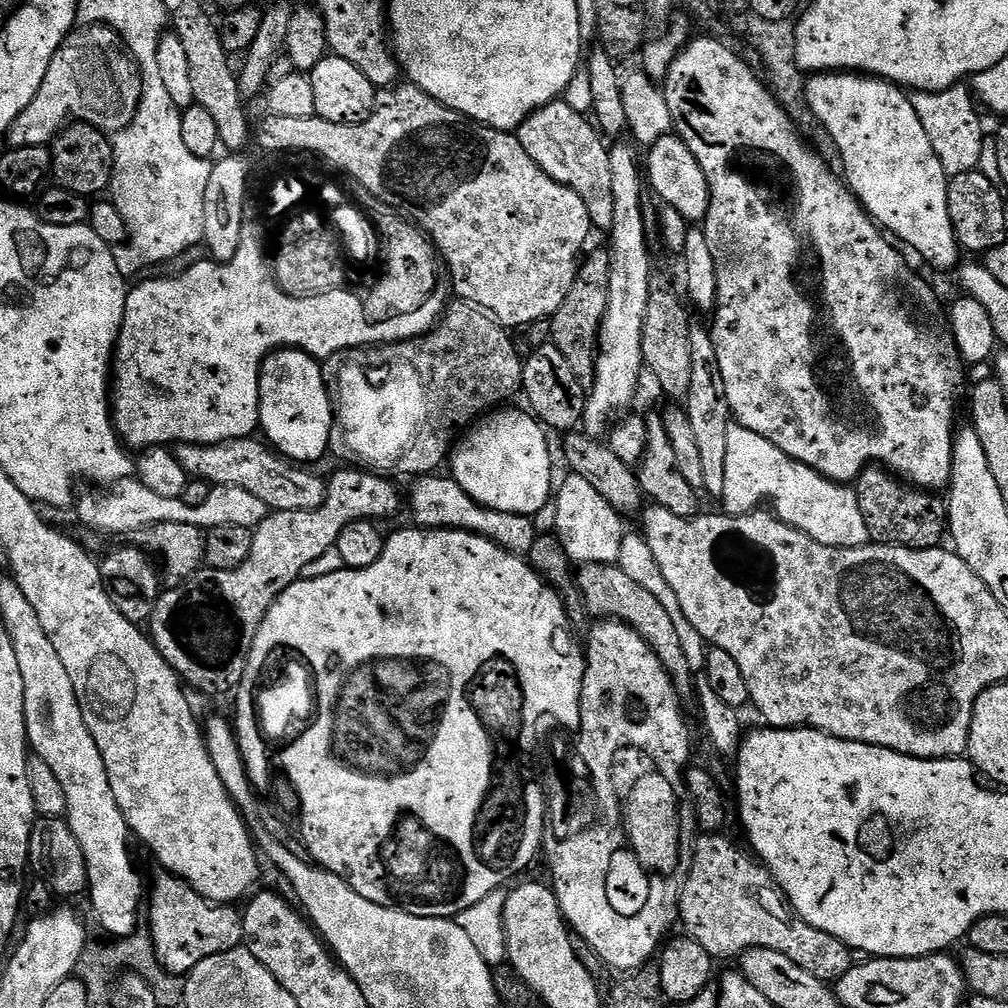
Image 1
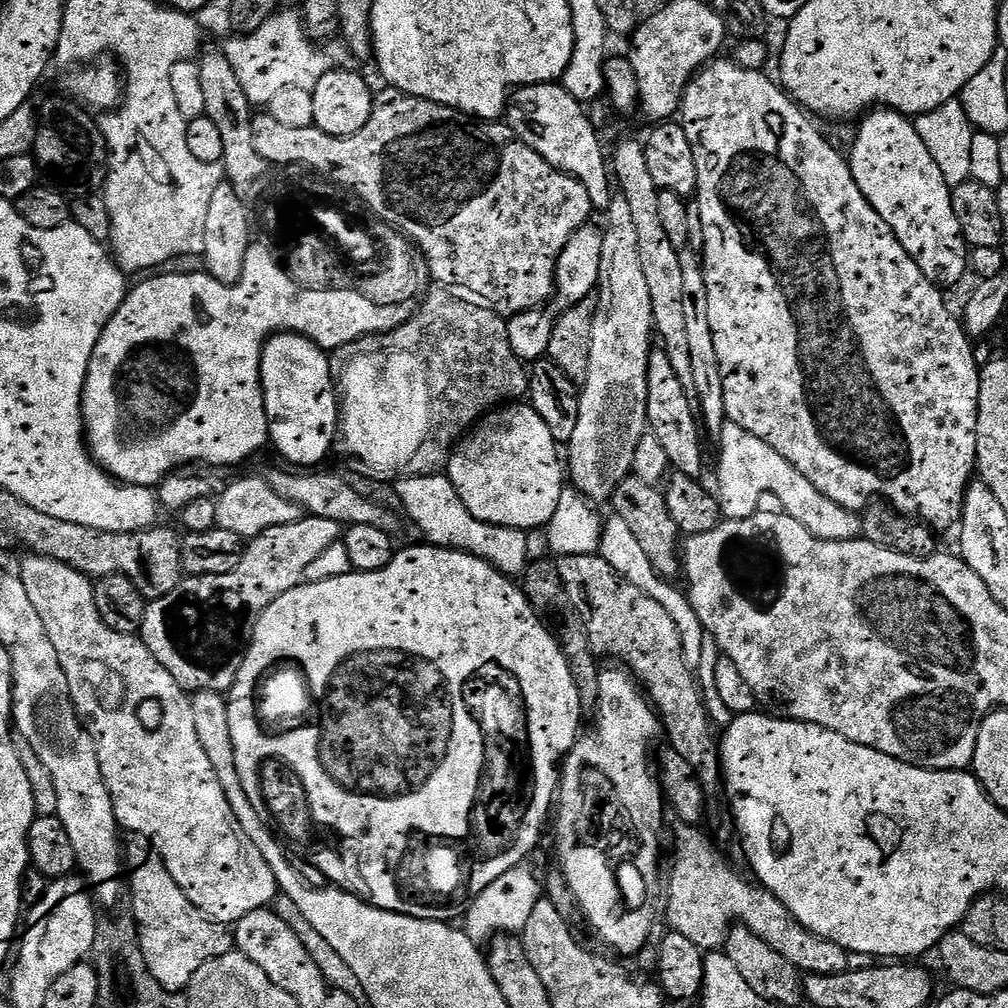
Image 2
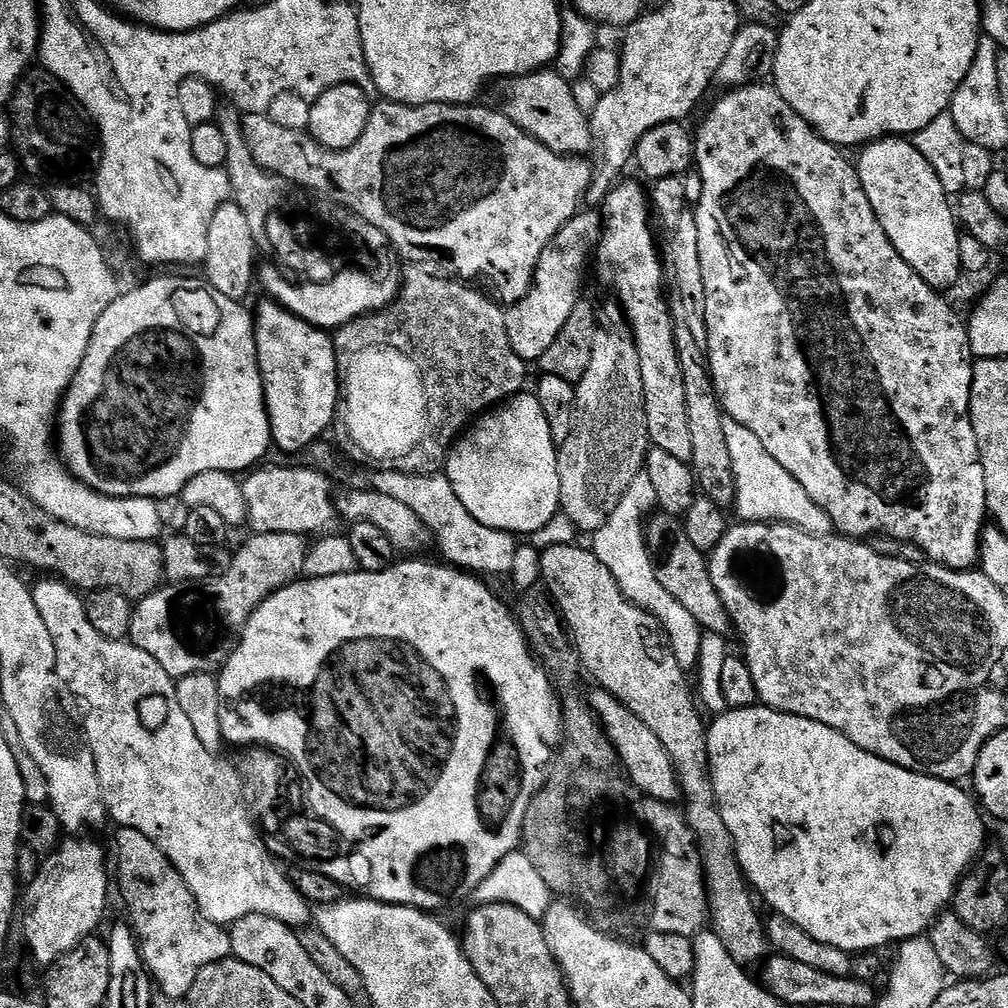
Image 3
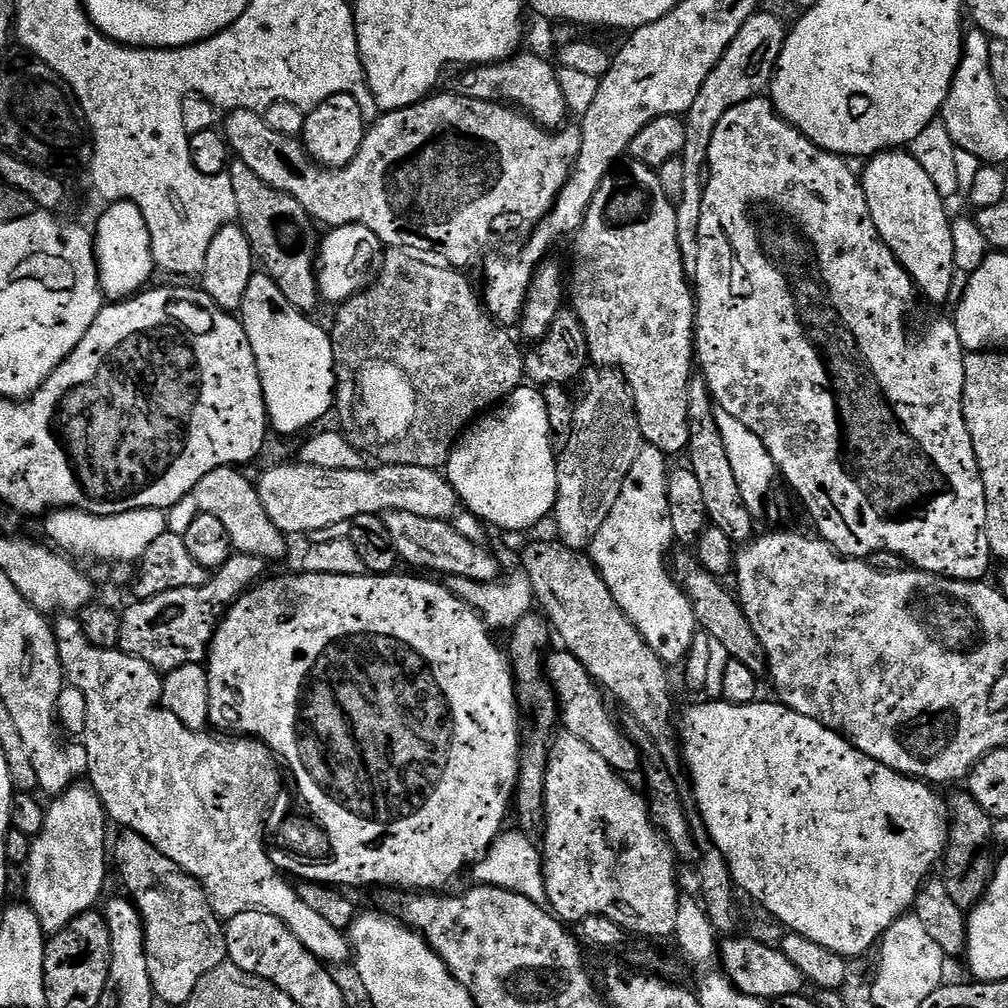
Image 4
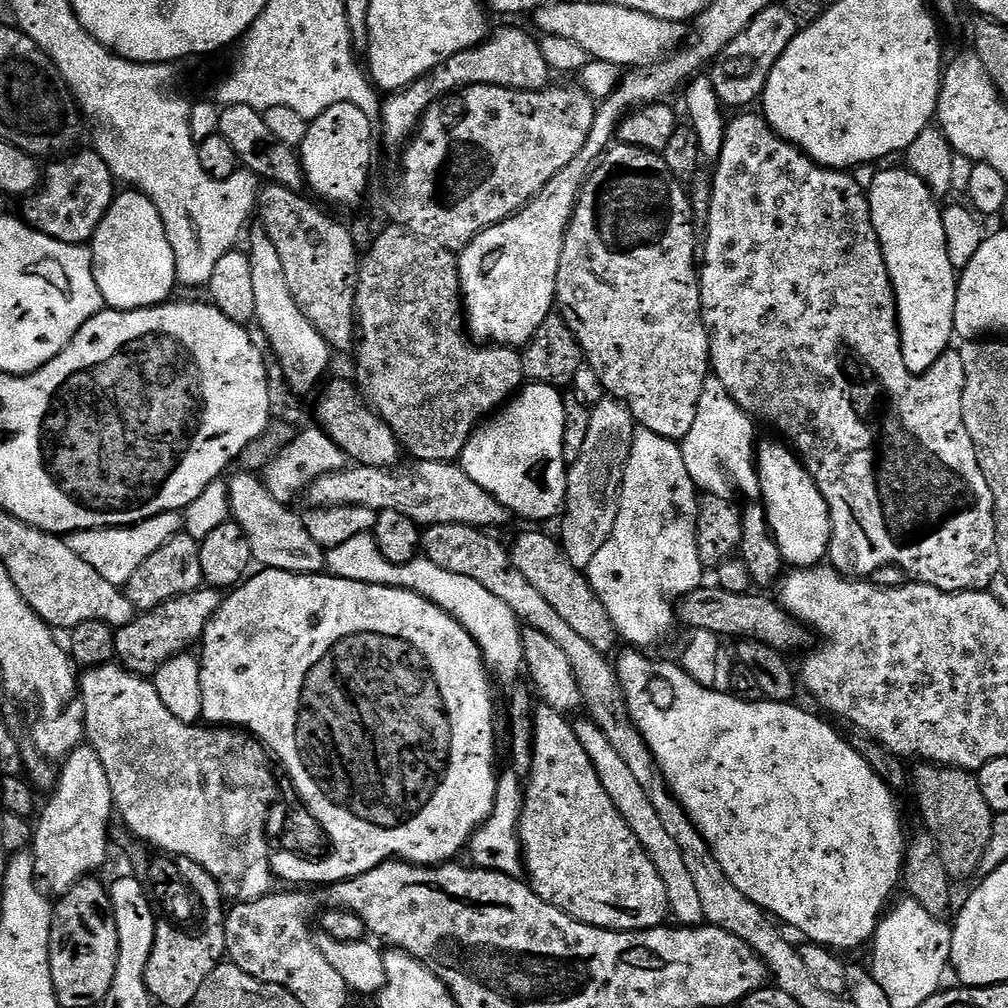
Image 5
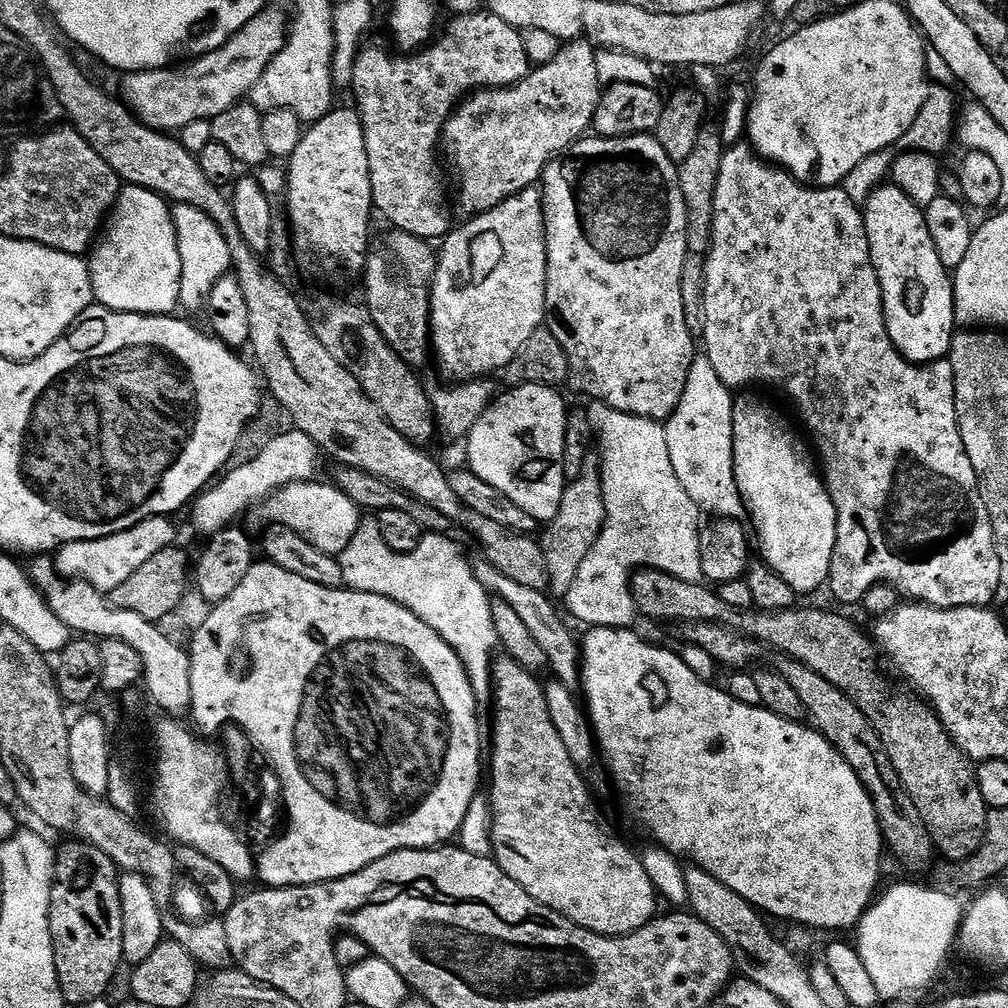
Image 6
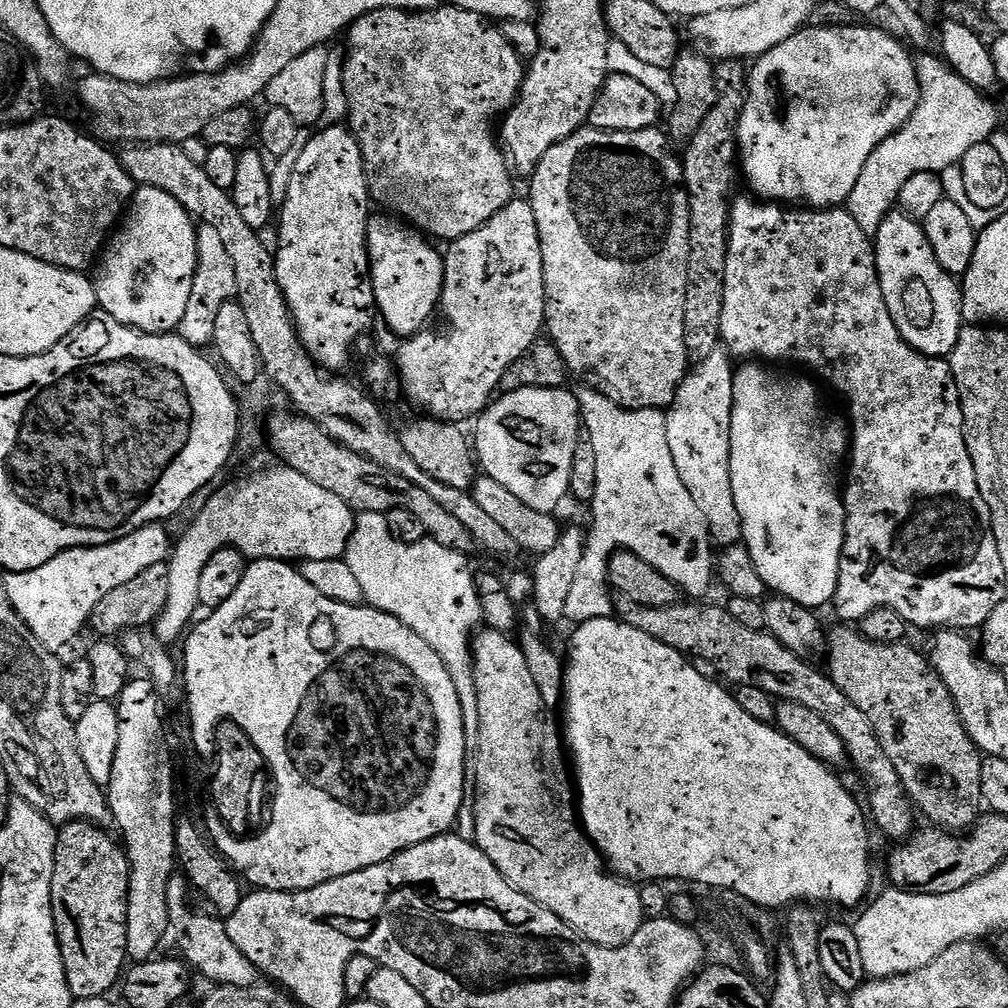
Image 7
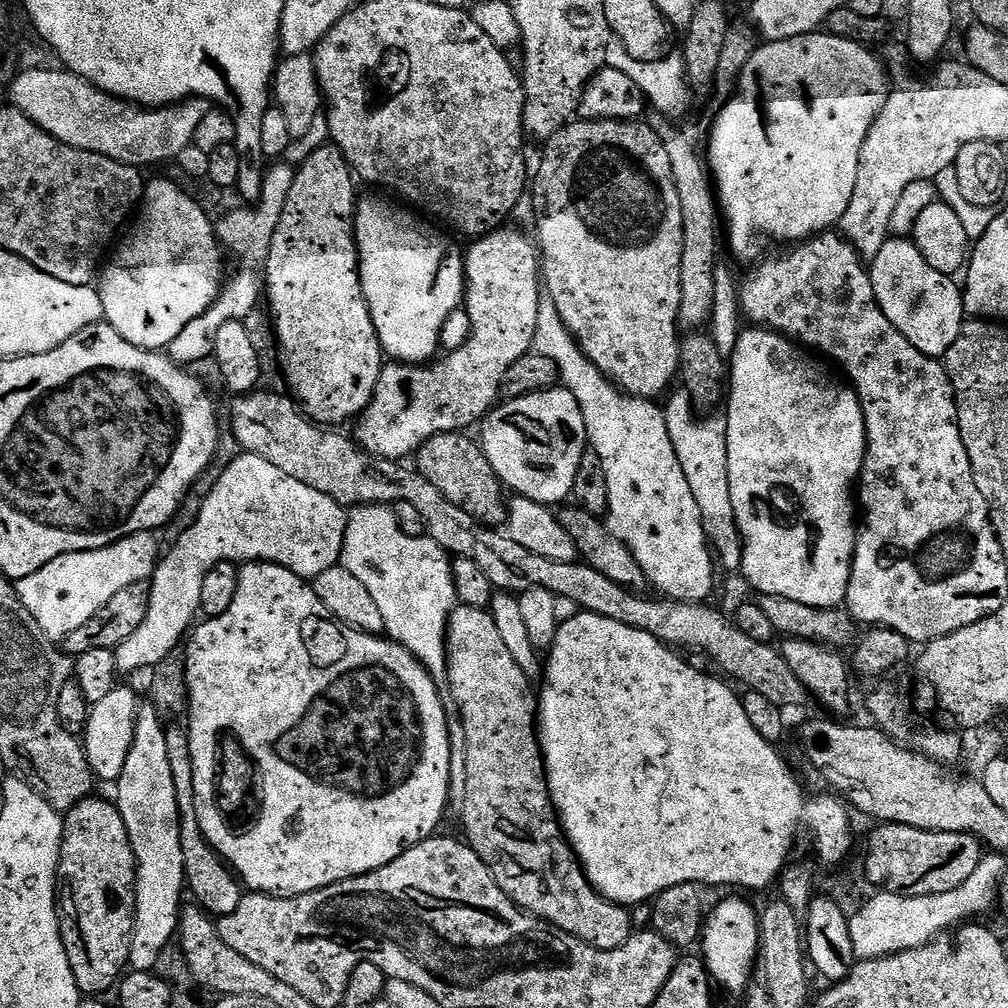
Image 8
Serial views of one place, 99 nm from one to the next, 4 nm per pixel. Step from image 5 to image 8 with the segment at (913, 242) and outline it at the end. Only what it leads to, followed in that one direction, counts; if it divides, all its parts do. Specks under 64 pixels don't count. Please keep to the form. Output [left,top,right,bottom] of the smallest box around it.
[870,238,966,358]

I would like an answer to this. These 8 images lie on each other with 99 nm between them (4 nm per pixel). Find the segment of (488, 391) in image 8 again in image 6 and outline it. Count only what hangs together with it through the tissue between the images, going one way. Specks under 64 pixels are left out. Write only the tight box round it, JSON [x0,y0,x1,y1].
[430,186,548,382]

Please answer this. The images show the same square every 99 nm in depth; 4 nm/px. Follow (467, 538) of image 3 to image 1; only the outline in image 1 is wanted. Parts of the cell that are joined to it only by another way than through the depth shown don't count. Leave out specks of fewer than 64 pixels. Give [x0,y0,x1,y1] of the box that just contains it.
[410,474,536,557]

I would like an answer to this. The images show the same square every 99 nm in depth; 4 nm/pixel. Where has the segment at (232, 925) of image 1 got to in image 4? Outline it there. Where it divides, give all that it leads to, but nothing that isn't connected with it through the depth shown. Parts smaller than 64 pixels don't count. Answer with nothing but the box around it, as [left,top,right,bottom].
[114,830,228,1006]

